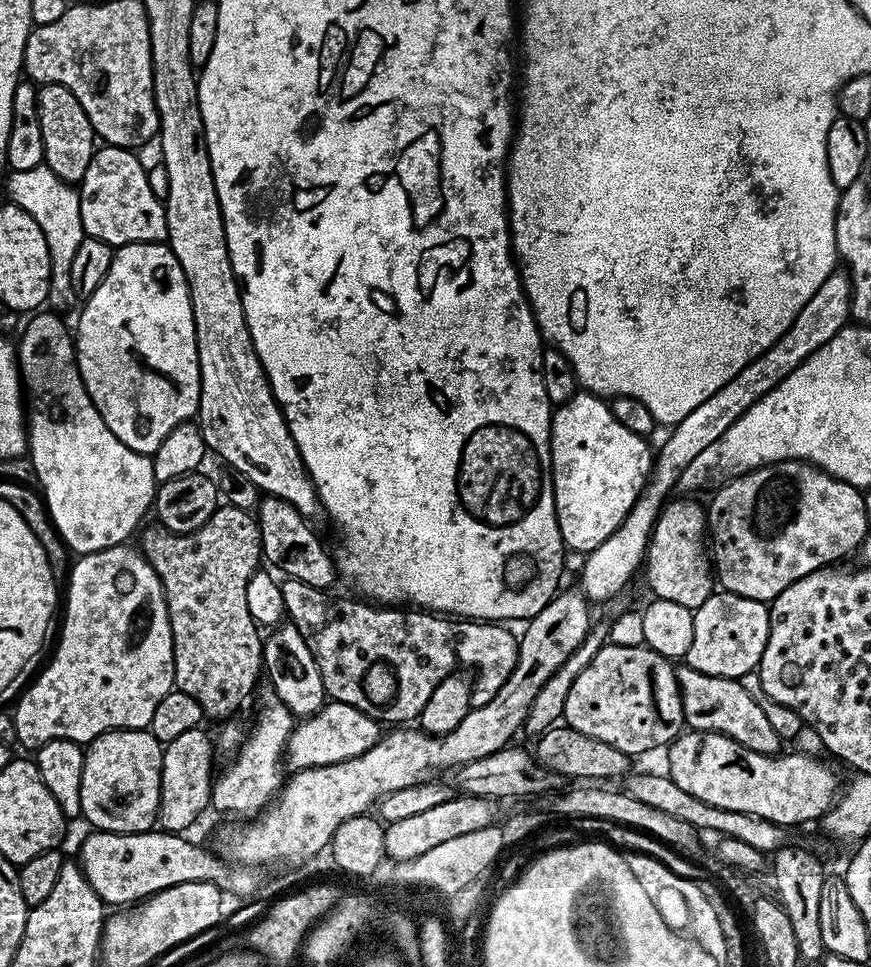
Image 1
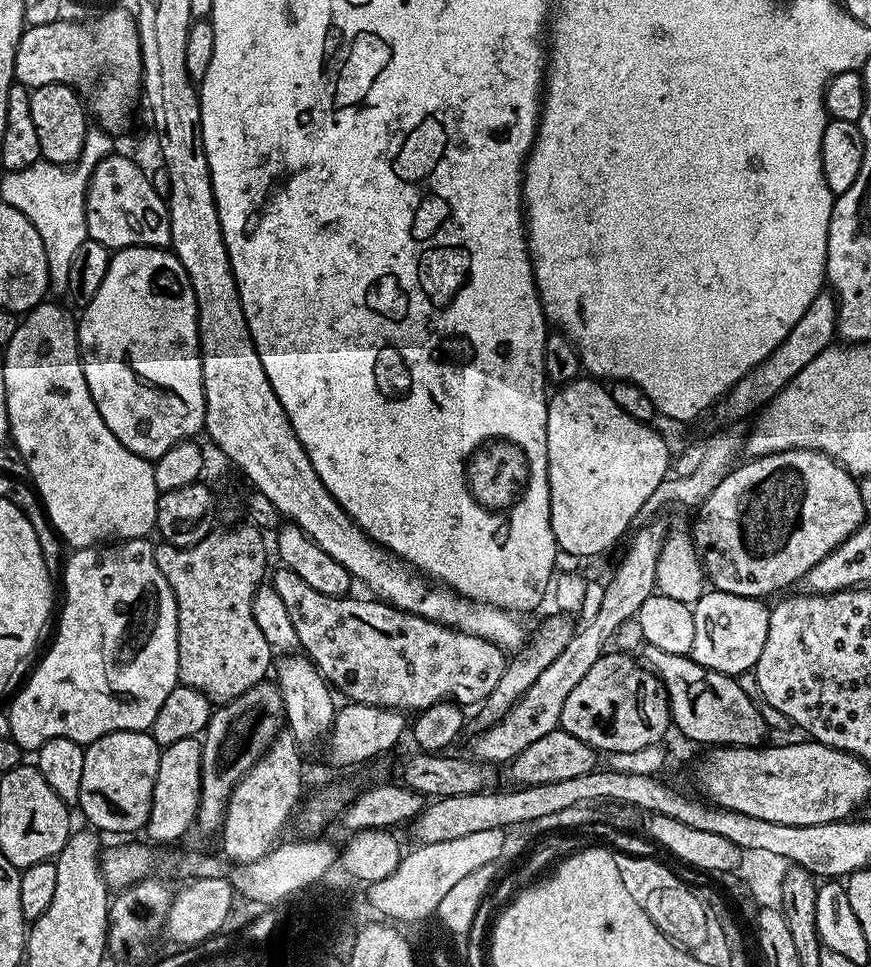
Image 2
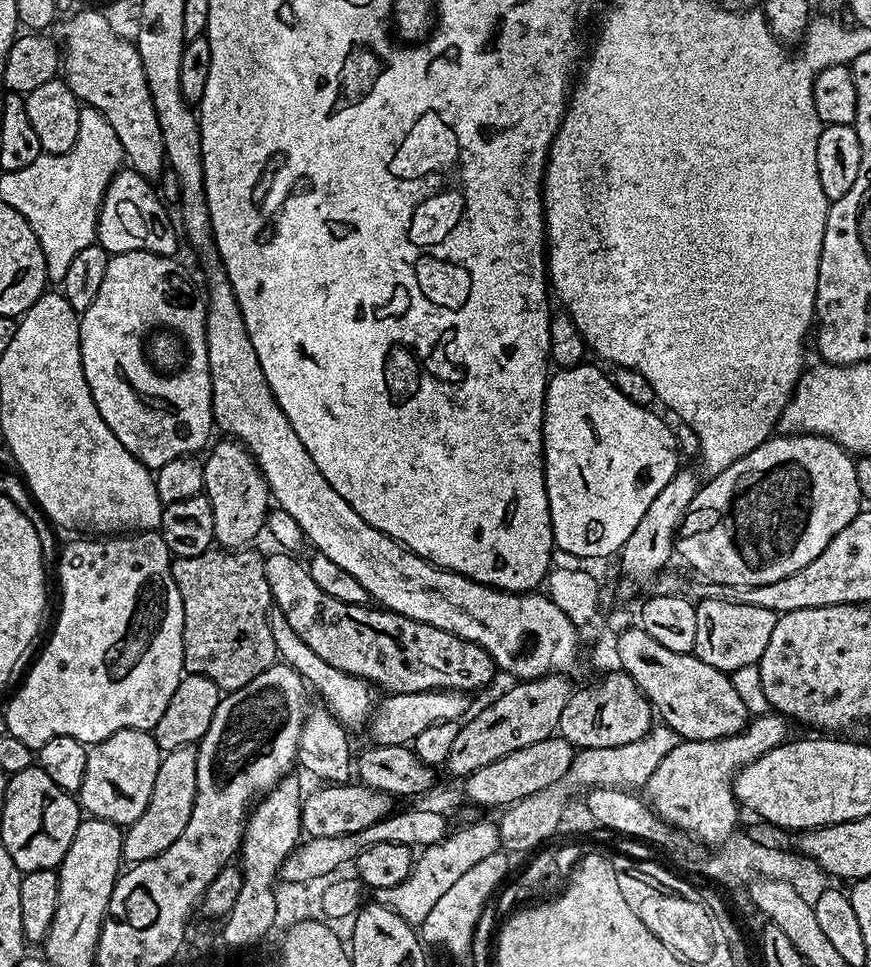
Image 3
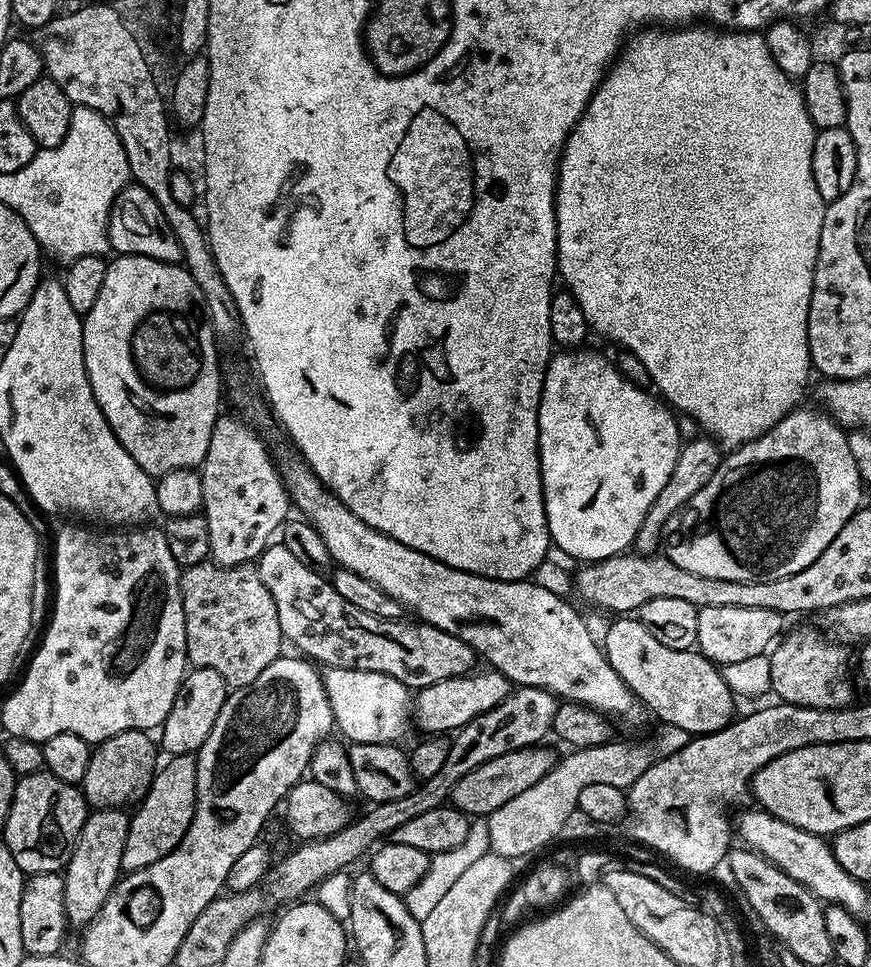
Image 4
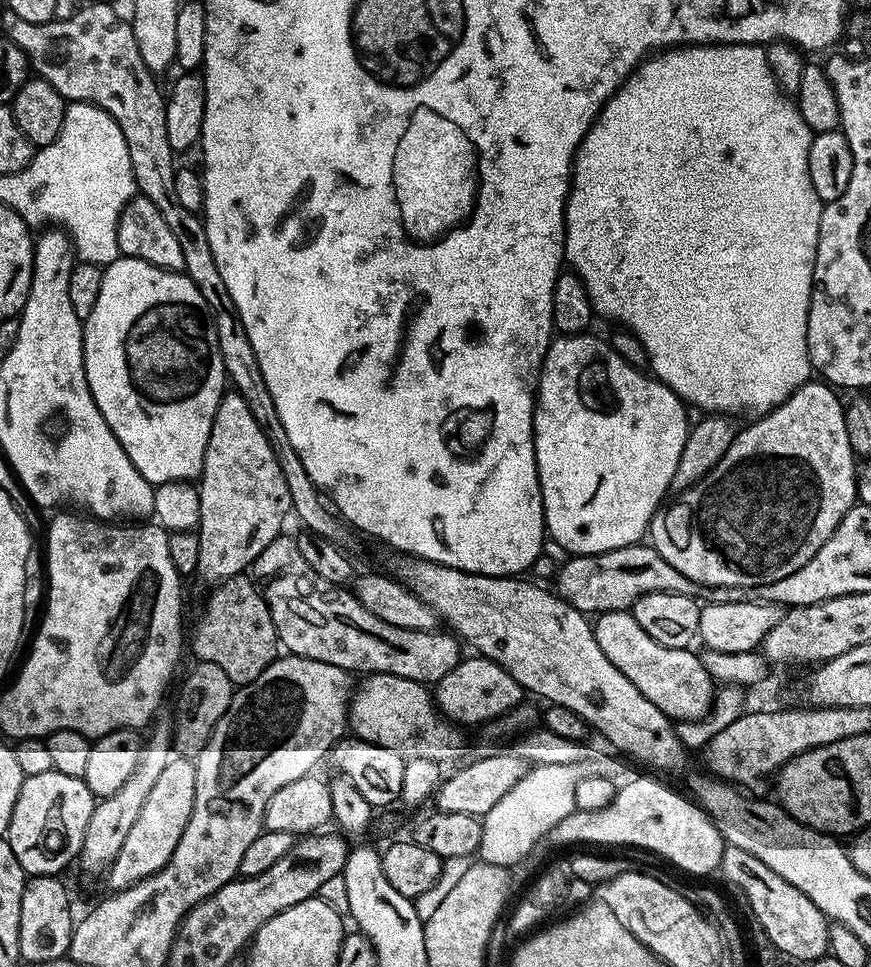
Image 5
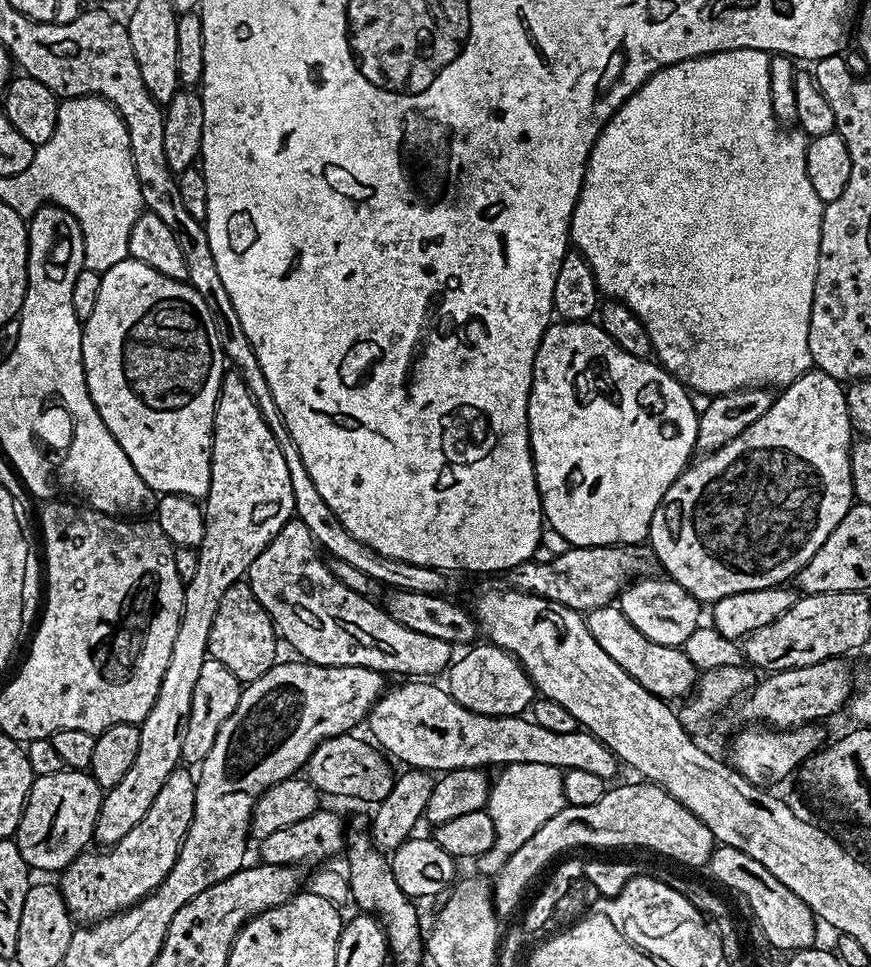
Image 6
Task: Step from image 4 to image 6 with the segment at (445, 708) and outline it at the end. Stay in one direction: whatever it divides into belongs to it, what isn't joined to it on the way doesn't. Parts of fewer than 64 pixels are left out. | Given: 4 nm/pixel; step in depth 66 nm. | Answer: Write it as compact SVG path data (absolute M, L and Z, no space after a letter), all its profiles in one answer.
M487 642L473 643L465 652L468 653L457 655L446 669L446 687L458 706L483 716L518 716L531 709L537 690L526 670L510 653Z

